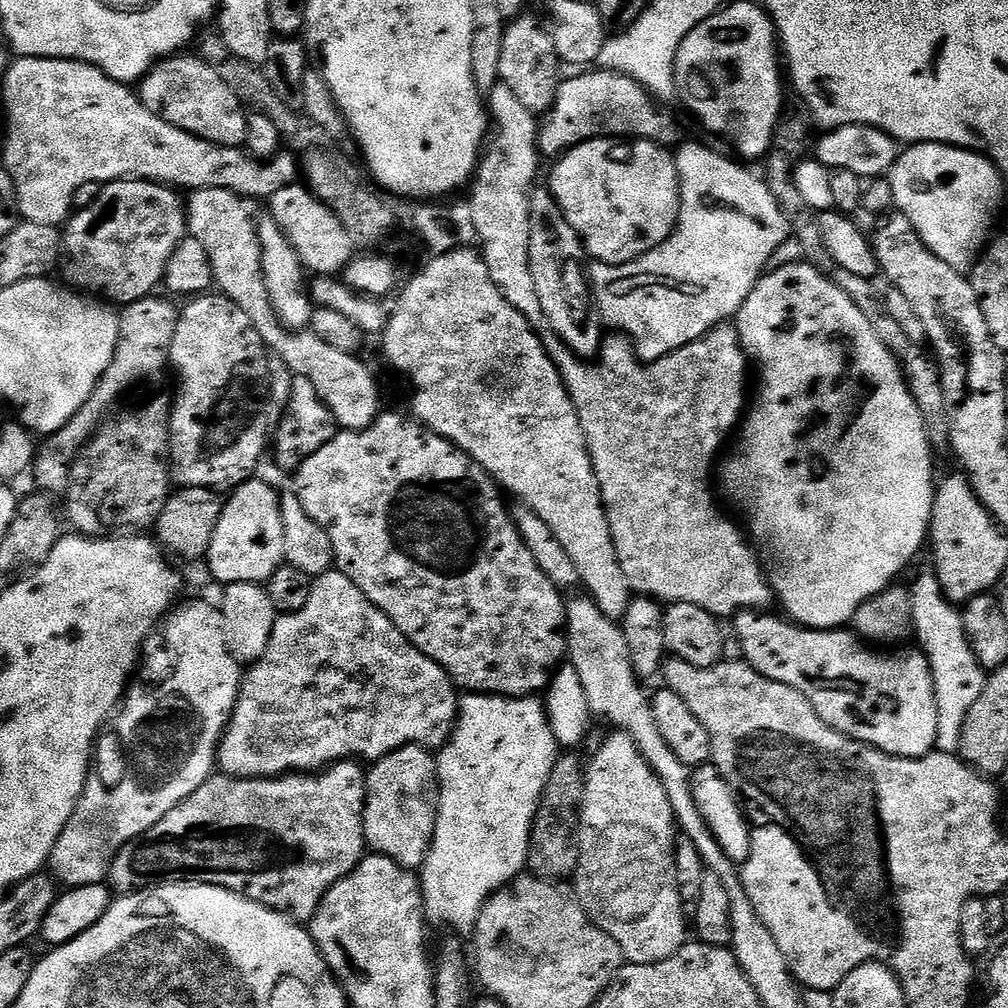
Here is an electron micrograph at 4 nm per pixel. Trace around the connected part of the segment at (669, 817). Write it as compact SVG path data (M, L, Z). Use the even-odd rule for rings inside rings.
M613 731L611 735L605 738L604 745L597 750L592 764L590 760L584 774L584 797L580 807L580 861L574 877L574 891L576 897L580 900L580 905L587 910L589 918L606 934L610 934L610 938L614 938L614 942L618 942L627 963L653 964L670 958L675 952L680 951L686 943L686 937L684 937L684 911L686 911L686 905L680 899L680 883L676 873L678 823L676 814L670 804L670 798L666 798L666 790L662 790L662 782L654 774L654 770L648 765L646 758L642 758L638 746L625 732Z

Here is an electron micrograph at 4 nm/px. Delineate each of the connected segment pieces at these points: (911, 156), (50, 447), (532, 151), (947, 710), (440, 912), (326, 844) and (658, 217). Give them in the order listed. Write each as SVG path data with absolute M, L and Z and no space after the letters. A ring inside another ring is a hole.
M914 144L905 147L896 157L890 173L892 200L895 207L914 226L922 242L938 254L946 266L967 273L985 251L993 235L992 223L1004 204L1006 178L987 156L970 148L956 148L953 144Z
M153 294L138 302L130 302L119 309L118 342L114 350L113 361L94 386L89 400L72 418L56 433L49 435L39 445L36 459L30 469L31 475L36 475L36 484L41 493L67 493L72 467L83 452L88 441L104 427L106 421L117 411L116 403L127 394L131 388L139 386L143 380L156 376L165 367L169 367L174 346L174 330L180 317L177 305L172 305L171 299L159 300L159 295Z
M497 83L496 87L486 96L486 108L490 113L491 132L486 144L486 151L476 165L474 179L471 181L472 197L467 197L470 214L474 222L474 230L478 241L478 251L484 257L486 270L490 270L490 278L494 286L530 321L533 328L540 330L545 327L542 302L538 292L534 290L534 274L530 274L530 198L537 183L536 175L540 172L542 157L538 147L538 120L526 106L510 91L510 86Z
M921 571L913 584L916 585L911 585L910 591L914 636L917 641L920 639L919 647L928 658L938 706L935 751L956 754L960 750L962 726L966 722L966 714L970 714L974 702L982 695L986 669L980 665L978 658L974 658L974 650L970 650L970 642L964 633L961 609L944 595L935 571Z
M465 695L458 704L452 737L436 756L436 829L418 879L424 894L425 913L431 919L433 916L449 924L453 933L471 933L484 903L525 871L532 823L558 755L545 705L538 701L536 698L515 700L512 696Z
M355 759L341 760L315 774L262 780L213 774L166 818L132 840L114 858L106 880L117 897L161 884L209 884L230 890L297 922L311 922L325 894L359 866L366 855L366 772Z
M624 138L587 140L577 144L569 152L564 153L555 161L555 164L556 169L552 172L552 184L550 183L552 197L554 197L556 204L562 210L566 222L570 222L572 229L579 234L580 243L584 245L585 253L593 261L602 264L625 264L631 260L636 260L642 254L646 254L658 247L662 242L666 242L666 238L670 238L670 234L675 230L676 220L680 217L680 175L676 169L673 153L667 147L655 144L652 140L638 140L635 138L629 140Z

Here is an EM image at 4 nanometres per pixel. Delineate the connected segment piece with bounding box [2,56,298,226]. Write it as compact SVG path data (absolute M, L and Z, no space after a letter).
M21 56L13 59L13 61L13 64L8 68L8 73L4 76L4 116L8 119L8 125L4 128L4 160L2 160L2 166L8 171L10 178L14 178L16 204L20 208L21 217L27 223L41 224L42 226L63 225L73 211L72 199L78 190L78 186L86 186L86 182L94 182L103 186L112 183L113 180L128 180L131 178L136 182L151 182L161 186L173 184L176 188L188 188L187 190L197 188L230 190L236 196L251 198L253 201L255 201L254 199L261 200L261 202L267 201L274 194L278 194L278 190L282 190L287 184L297 183L298 160L292 152L281 150L271 160L263 161L256 159L255 156L240 148L228 148L225 144L215 144L209 140L198 138L194 134L166 122L156 112L150 111L129 85L120 84L114 78L107 76L101 68L94 67L93 64L83 64L80 60L51 60L41 56Z

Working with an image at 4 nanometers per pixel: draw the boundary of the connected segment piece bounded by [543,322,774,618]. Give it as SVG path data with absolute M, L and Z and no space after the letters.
M721 322L715 328L709 330L702 338L682 346L676 352L668 356L663 356L651 362L639 360L636 350L632 347L631 340L623 334L608 334L603 337L598 355L594 362L575 356L559 336L548 334L543 337L544 349L548 352L548 357L554 362L554 366L560 372L560 377L564 379L564 385L568 388L570 398L576 407L576 413L580 419L580 425L586 438L588 453L592 459L592 469L596 475L596 481L600 487L600 497L606 510L606 518L610 526L610 534L614 542L614 550L618 554L618 566L622 566L622 574L626 574L626 582L632 587L633 593L641 596L651 596L657 602L665 605L681 604L690 602L690 606L702 606L710 615L717 618L735 617L737 612L745 610L768 610L774 604L772 587L768 584L768 578L764 575L763 567L750 543L749 537L742 531L741 525L735 524L732 520L727 520L720 513L720 508L716 505L716 500L712 497L712 484L714 488L714 465L721 455L720 447L728 440L728 435L737 431L742 417L746 412L744 404L744 391L748 388L748 368L750 361L748 355L740 346L740 339L735 327L731 323Z

